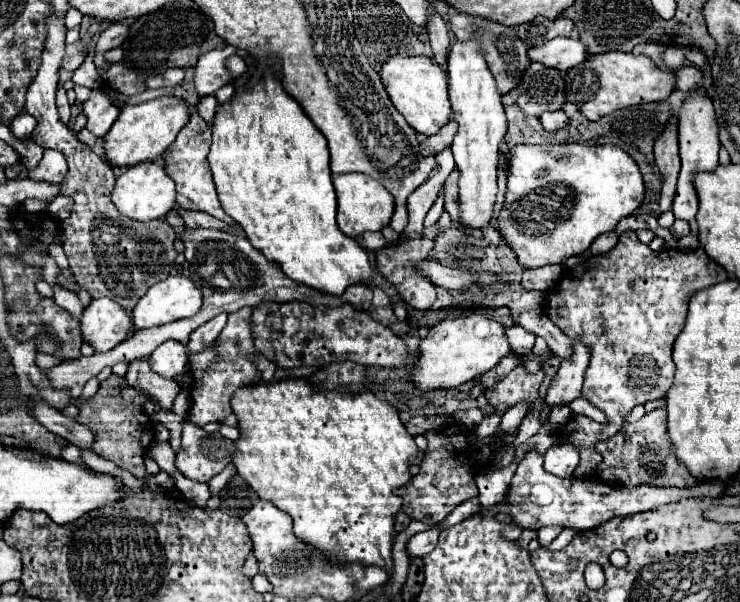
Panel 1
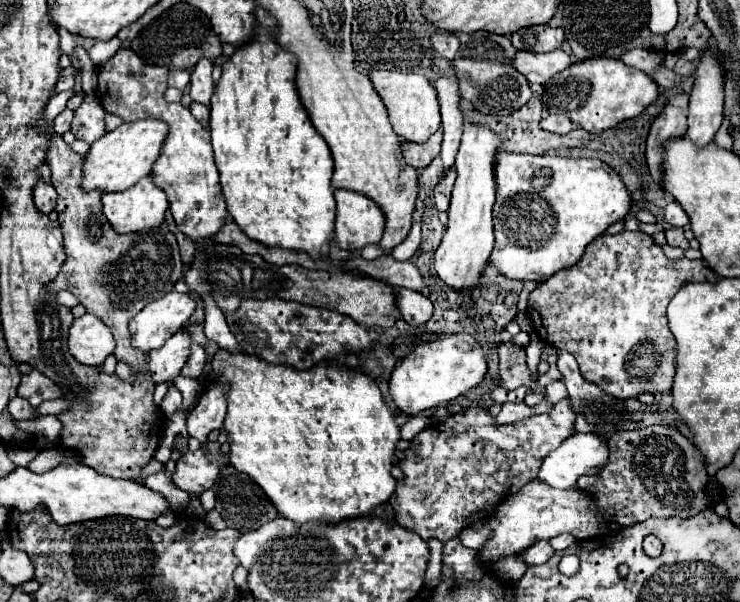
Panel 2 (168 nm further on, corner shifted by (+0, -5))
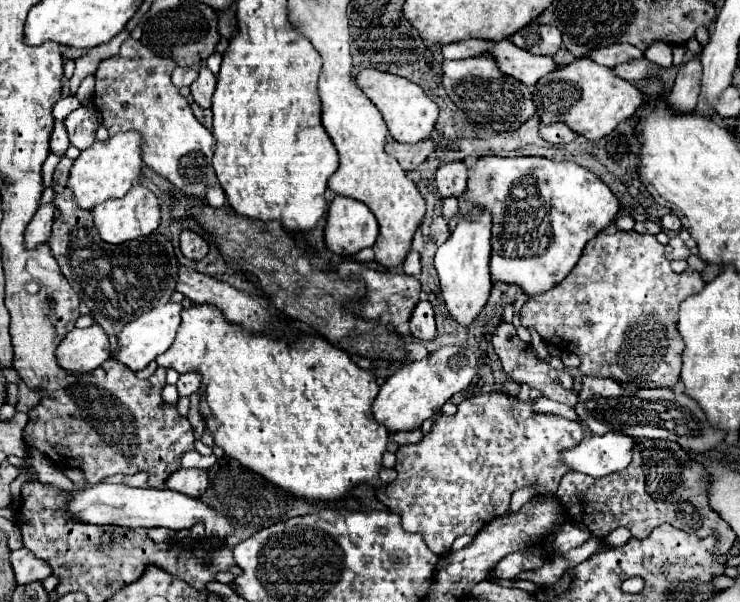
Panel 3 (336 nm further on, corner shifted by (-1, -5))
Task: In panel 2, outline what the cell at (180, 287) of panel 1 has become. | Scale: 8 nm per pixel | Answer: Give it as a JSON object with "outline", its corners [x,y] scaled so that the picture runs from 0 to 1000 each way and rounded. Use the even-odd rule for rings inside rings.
{"outline":[[[226,485],[223,492],[201,502],[177,535],[174,551],[180,575],[188,581],[207,581],[223,571],[245,542],[264,522],[264,498],[255,488]]]}

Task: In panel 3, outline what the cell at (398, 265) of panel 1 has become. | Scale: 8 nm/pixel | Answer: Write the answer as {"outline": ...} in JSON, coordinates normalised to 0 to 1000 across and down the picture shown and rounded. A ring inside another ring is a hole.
{"outline":[[[578,498],[565,502],[559,522],[554,528],[554,551],[565,565],[586,565],[589,561],[589,538],[586,538],[586,515]]]}

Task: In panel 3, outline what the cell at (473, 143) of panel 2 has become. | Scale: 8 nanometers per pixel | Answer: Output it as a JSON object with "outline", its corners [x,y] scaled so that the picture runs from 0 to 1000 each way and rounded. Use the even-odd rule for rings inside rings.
{"outline":[[[643,346],[638,349],[635,359],[616,355],[616,379],[611,382],[608,395],[592,412],[589,429],[586,429],[586,442],[595,458],[603,512],[622,542],[635,542],[643,532],[643,525],[654,515],[662,482],[665,482],[665,462],[659,449],[662,375],[665,369],[657,349]]]}

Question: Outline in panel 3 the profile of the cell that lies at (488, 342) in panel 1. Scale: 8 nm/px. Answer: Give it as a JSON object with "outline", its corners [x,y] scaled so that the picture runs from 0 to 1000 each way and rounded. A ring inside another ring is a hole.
{"outline":[[[597,575],[578,595],[568,601],[546,605],[535,621],[530,621],[519,641],[514,645],[505,671],[503,688],[505,698],[514,701],[527,721],[532,718],[557,718],[570,708],[573,698],[584,694],[611,654],[624,651],[635,641],[638,628],[643,625],[643,595],[632,578],[622,575]]]}

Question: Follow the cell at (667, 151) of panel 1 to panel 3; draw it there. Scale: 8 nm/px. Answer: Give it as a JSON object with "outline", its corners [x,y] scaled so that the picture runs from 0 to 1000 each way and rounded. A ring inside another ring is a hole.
{"outline":[[[935,96],[919,110],[911,146],[903,156],[900,169],[911,176],[916,186],[935,186],[941,179],[941,166],[946,156],[946,133],[949,133],[946,96]]]}

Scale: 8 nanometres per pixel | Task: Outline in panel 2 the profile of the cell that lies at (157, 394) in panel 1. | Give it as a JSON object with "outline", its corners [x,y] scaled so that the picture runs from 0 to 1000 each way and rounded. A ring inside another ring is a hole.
{"outline":[[[69,213],[64,266],[69,279],[72,309],[77,312],[77,355],[88,399],[91,432],[82,442],[80,458],[64,472],[64,482],[77,488],[80,482],[93,482],[104,492],[104,498],[118,512],[118,518],[131,522],[150,545],[158,578],[155,595],[169,601],[182,615],[182,628],[201,621],[201,591],[199,585],[182,581],[177,575],[177,555],[172,548],[174,532],[212,492],[234,482],[236,468],[245,462],[247,435],[242,425],[239,395],[226,379],[204,379],[177,389],[161,389],[145,369],[136,352],[136,319],[134,316],[112,316],[109,312],[109,276],[112,259],[96,249],[96,243],[85,233],[82,223],[74,223]]]}

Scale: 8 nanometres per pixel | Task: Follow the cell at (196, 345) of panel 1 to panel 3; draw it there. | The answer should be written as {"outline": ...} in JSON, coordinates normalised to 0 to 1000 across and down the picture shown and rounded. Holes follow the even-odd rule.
{"outline":[[[257,618],[257,621],[243,621],[243,631],[241,631],[241,654],[243,658],[257,658],[268,648],[270,641],[270,621],[265,618]]]}

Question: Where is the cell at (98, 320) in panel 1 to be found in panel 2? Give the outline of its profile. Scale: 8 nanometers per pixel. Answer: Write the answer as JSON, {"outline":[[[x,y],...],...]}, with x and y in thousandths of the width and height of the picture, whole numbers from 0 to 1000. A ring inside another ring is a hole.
{"outline":[[[115,522],[96,538],[93,585],[118,608],[136,608],[153,588],[155,561],[147,542],[128,522]]]}

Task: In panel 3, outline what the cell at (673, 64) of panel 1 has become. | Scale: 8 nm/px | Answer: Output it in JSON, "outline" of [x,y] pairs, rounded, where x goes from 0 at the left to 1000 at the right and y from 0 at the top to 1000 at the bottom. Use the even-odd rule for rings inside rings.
{"outline":[[[830,73],[830,76],[819,76],[819,80],[805,80],[805,83],[797,83],[792,90],[792,96],[814,106],[814,110],[832,110],[832,106],[841,106],[841,103],[849,103],[849,100],[862,100],[868,96],[868,86],[859,80],[859,76],[846,76],[846,73]]]}

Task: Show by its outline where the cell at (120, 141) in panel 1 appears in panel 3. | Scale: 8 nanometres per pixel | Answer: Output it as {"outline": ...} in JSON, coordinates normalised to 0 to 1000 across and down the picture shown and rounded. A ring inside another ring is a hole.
{"outline":[[[162,219],[143,236],[127,236],[119,249],[108,252],[100,266],[95,282],[92,309],[100,322],[100,332],[108,346],[124,349],[130,339],[138,339],[149,329],[165,329],[178,306],[189,299],[189,276],[192,276],[192,252],[189,252],[192,229],[184,219]]]}

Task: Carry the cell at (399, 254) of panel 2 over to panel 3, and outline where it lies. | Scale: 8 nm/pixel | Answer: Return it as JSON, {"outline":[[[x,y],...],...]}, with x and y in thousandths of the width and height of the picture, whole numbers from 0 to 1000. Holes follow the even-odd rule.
{"outline":[[[554,419],[549,435],[546,435],[546,442],[543,442],[543,449],[549,455],[554,455],[554,458],[568,458],[568,445],[570,445],[568,442],[568,425],[562,419]]]}

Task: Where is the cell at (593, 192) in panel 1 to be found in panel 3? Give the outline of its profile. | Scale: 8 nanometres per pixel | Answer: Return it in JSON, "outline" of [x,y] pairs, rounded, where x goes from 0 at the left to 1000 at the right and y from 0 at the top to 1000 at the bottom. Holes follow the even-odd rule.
{"outline":[[[651,259],[632,282],[632,312],[622,326],[622,352],[630,355],[638,346],[654,346],[665,359],[665,422],[662,455],[668,468],[700,472],[714,492],[727,492],[759,468],[778,442],[789,409],[811,382],[816,382],[835,355],[835,329],[824,312],[805,296],[797,282],[776,269],[746,269],[741,262],[722,259]]]}

